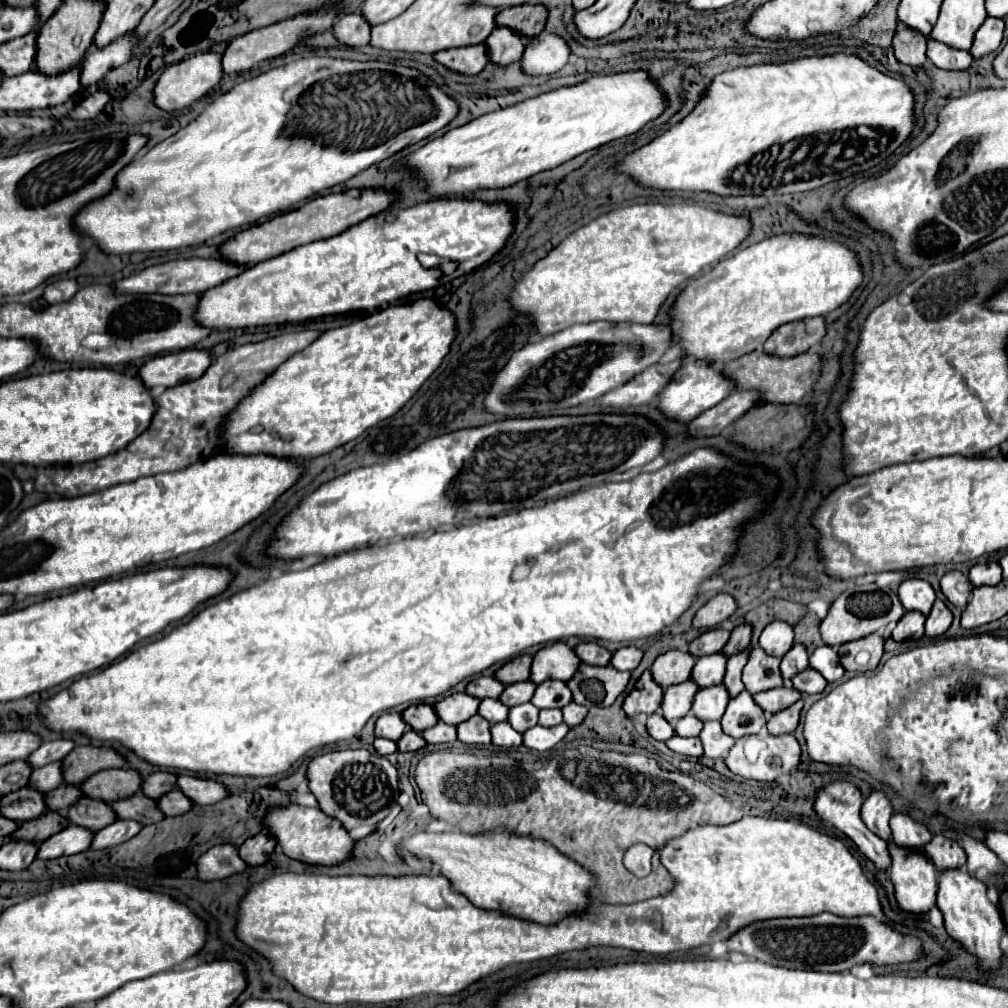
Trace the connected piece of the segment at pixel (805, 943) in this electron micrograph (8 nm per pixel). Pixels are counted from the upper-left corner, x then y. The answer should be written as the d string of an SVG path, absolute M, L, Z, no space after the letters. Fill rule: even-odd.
M820 913L814 917L792 917L792 919L770 919L748 925L732 939L726 941L730 951L740 951L770 965L786 969L812 969L812 971L848 971L858 963L894 965L902 961L914 961L920 957L922 943L916 937L900 935L884 925L882 937L876 937L878 921L874 917L844 919L832 913Z

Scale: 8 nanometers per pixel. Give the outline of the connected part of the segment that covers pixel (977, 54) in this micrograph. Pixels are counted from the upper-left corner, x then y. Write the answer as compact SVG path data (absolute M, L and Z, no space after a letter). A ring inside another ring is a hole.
M988 17L982 23L982 27L976 31L976 37L974 37L970 53L974 55L974 59L980 59L986 53L994 51L1002 43L1002 37L1004 37L1004 19Z

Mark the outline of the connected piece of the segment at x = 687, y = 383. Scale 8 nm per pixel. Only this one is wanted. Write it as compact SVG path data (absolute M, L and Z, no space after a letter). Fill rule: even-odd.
M688 359L678 373L674 375L674 379L664 387L664 391L660 393L658 405L660 409L668 415L674 417L678 421L692 421L694 417L698 417L700 413L704 413L706 409L718 405L718 401L722 401L724 397L728 397L732 391L736 391L736 385L732 383L732 379L728 379L722 371L714 369L710 363L706 361L694 361Z

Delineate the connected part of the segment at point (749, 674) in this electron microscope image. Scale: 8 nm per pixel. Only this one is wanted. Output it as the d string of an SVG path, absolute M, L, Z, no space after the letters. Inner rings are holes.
M754 645L752 651L750 651L750 659L744 667L742 681L752 695L756 695L760 691L780 687L782 685L780 659L778 657L768 657L758 645Z

